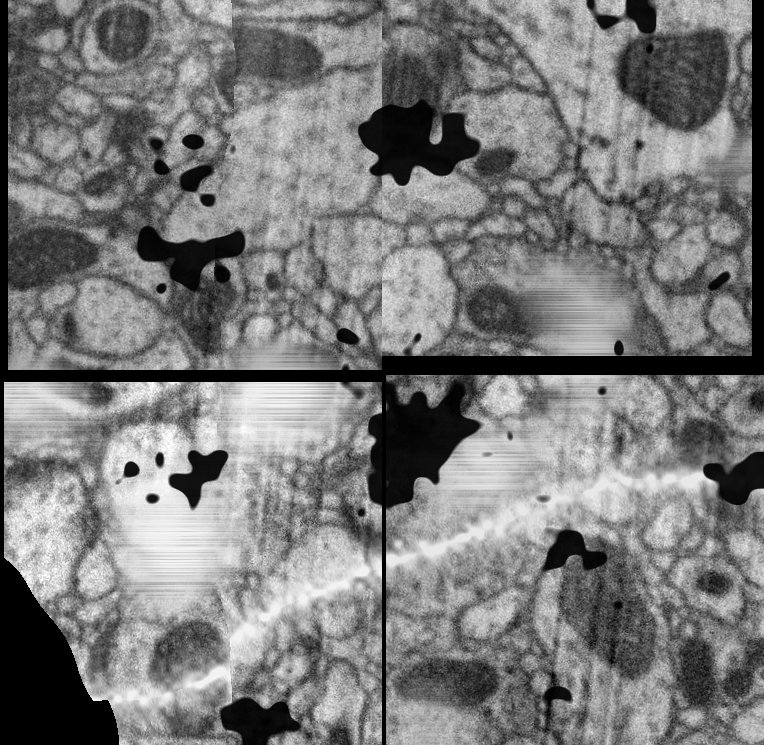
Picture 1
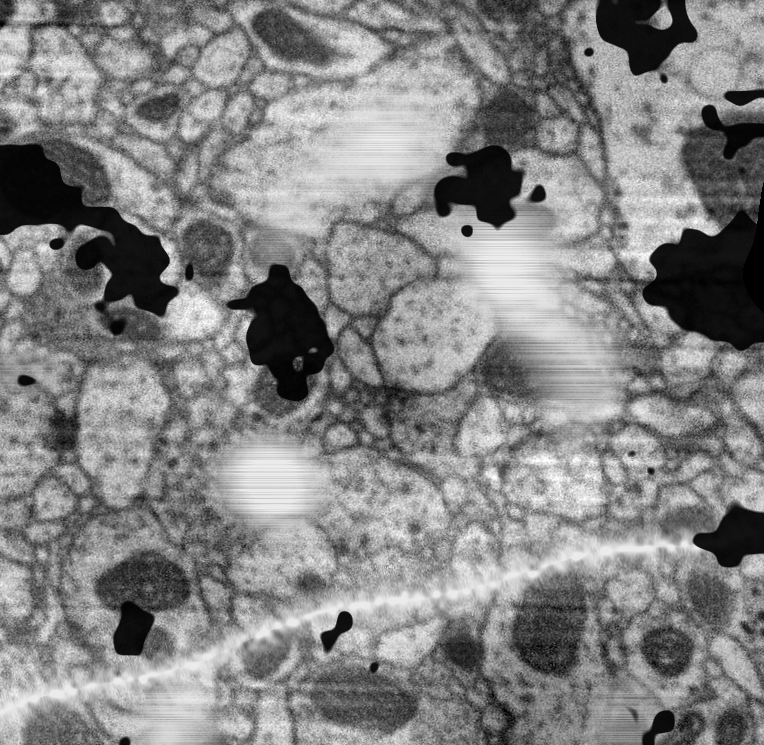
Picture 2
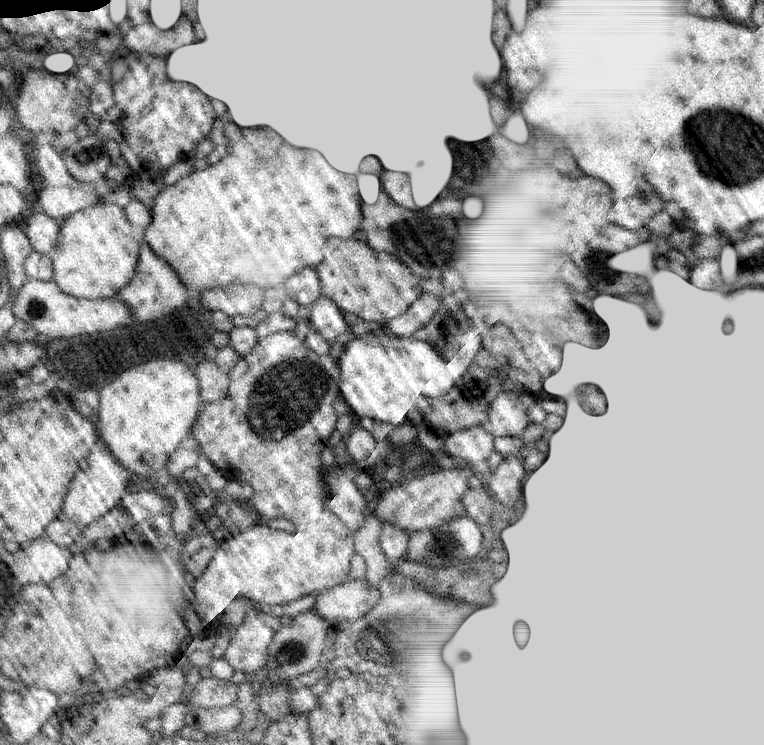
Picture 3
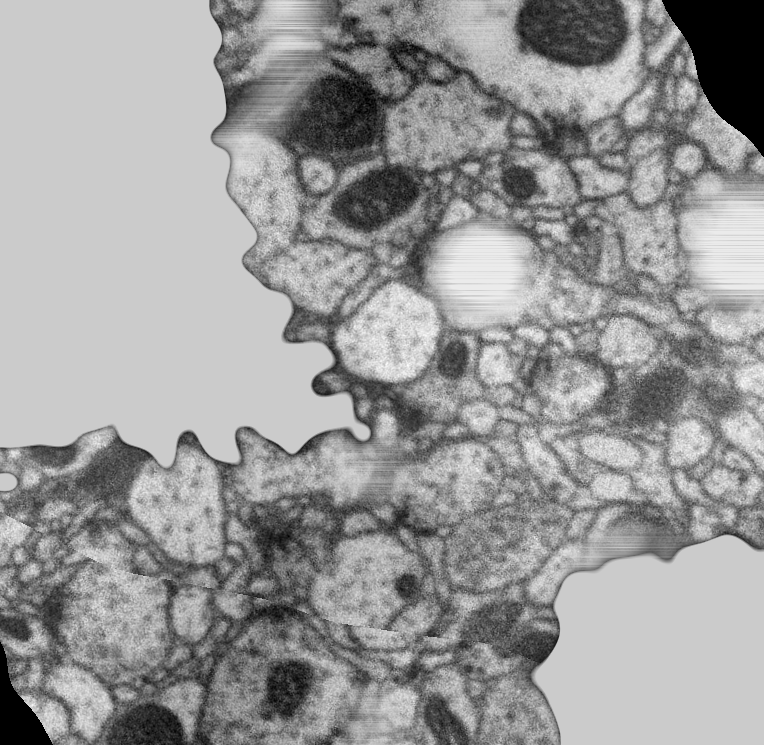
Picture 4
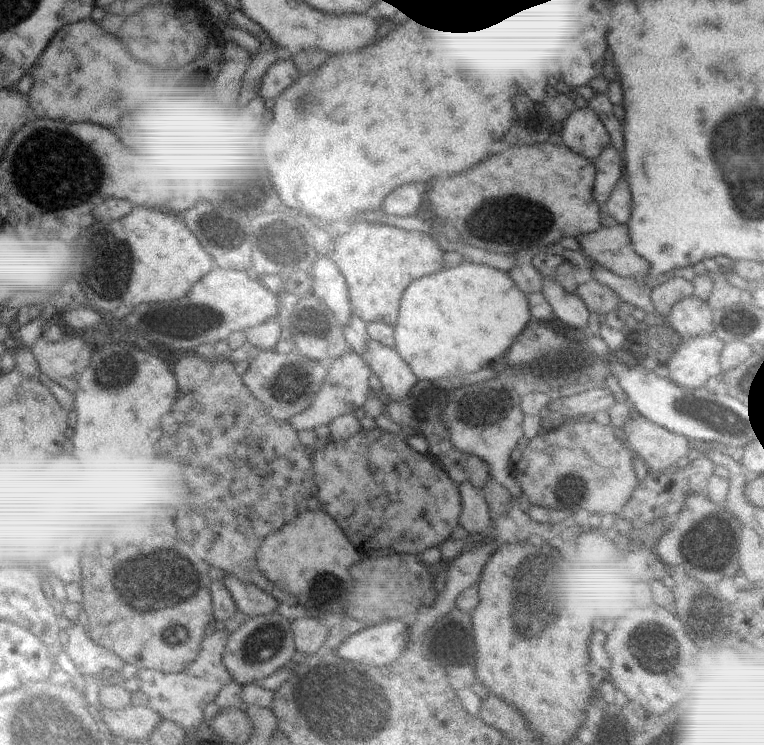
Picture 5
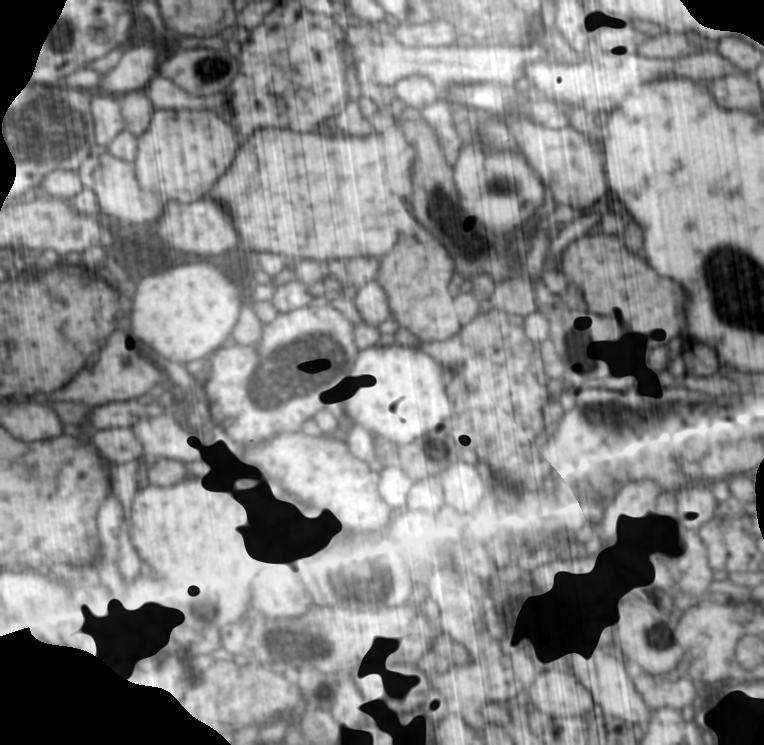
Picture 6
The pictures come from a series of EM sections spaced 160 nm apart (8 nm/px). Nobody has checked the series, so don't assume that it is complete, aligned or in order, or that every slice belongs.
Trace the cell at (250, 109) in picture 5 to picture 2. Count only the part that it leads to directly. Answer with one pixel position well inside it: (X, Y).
(239, 110)

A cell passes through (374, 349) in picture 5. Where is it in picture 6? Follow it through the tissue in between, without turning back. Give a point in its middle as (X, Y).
(371, 302)

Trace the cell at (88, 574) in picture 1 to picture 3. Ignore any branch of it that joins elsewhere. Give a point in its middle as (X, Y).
(92, 494)

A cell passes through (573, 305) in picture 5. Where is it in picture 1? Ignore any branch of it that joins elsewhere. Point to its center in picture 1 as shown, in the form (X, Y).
(500, 225)

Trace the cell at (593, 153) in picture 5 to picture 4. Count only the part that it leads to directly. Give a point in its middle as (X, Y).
(377, 66)

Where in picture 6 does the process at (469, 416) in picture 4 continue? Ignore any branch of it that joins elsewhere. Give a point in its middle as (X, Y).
(429, 494)

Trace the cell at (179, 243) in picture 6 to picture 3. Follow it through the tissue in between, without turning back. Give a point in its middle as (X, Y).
(156, 292)

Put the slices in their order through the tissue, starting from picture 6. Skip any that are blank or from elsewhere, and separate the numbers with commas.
6, 3, 4, 1, 2, 5

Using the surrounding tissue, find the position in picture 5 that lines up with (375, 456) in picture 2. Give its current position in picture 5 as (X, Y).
(386, 453)

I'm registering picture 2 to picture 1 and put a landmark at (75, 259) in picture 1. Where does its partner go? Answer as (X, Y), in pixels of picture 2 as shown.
(94, 192)

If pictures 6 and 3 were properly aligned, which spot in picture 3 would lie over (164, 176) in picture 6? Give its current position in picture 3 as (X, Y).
(85, 279)

